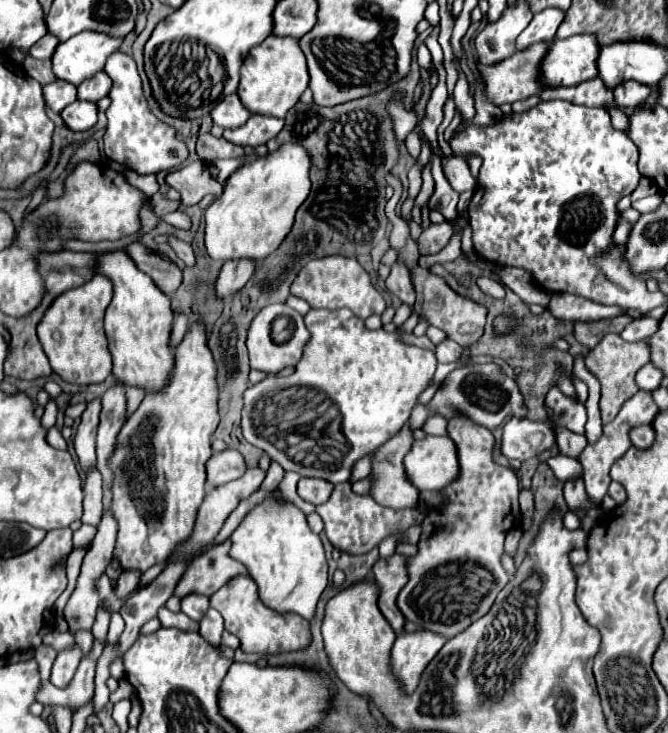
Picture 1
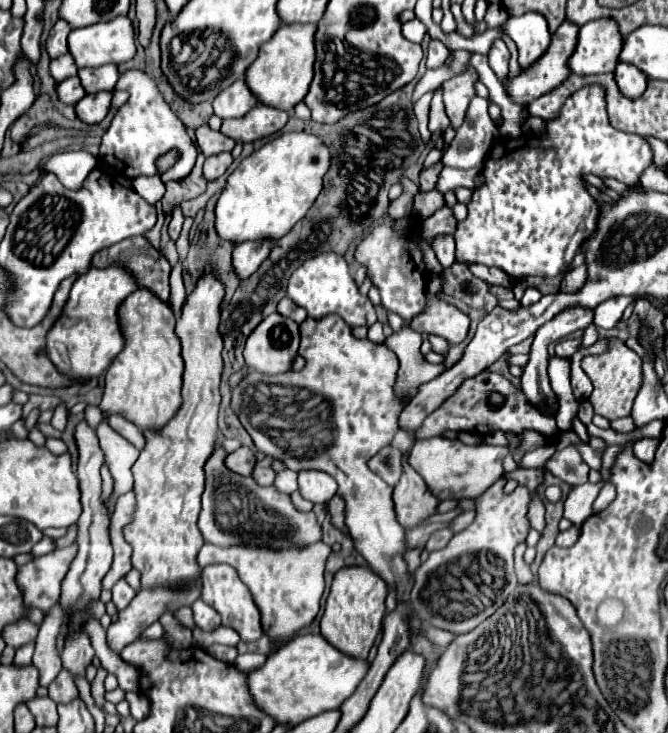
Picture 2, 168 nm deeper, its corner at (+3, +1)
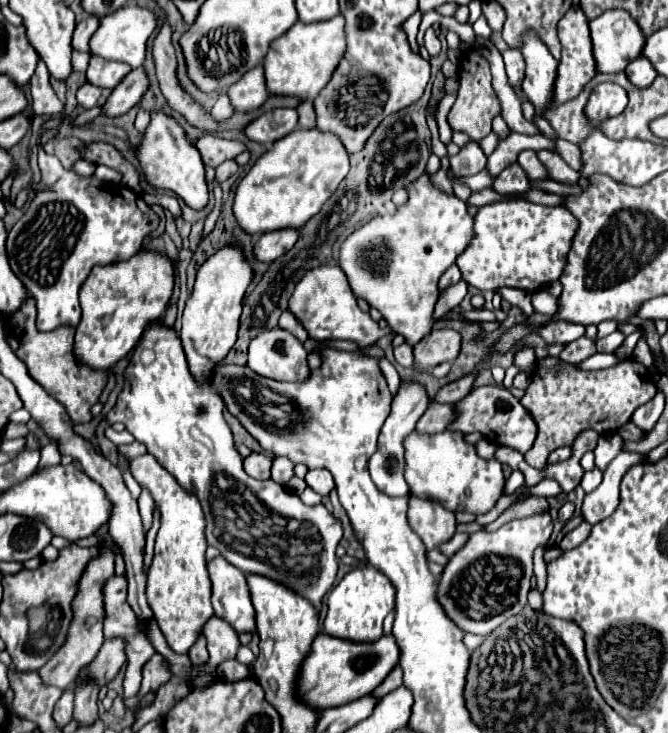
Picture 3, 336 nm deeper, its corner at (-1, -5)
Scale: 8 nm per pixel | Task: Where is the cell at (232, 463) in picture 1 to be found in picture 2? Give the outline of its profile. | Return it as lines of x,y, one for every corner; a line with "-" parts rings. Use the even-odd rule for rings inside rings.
242,446
238,448
236,452
228,454
226,458
226,466
236,472
236,474
242,474
242,476
252,476
252,470
254,470
254,462
256,462
256,456
250,448

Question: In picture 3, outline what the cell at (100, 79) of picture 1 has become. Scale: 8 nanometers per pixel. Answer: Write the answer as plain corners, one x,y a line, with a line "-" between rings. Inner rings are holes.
96,56
90,58
90,66
86,70
86,78
90,84
98,88
116,88
116,84
130,72
128,64
122,62
108,62
108,60
98,60

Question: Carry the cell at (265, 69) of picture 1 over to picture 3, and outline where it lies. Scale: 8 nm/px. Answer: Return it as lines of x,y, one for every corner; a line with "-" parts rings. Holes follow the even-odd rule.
334,16
332,20
316,24
296,22
286,34
270,44
270,50
264,58
264,80
268,92
272,96
290,96
302,102
312,102
318,92
328,84
330,72
334,72
334,68
338,66
344,50
346,40
342,16

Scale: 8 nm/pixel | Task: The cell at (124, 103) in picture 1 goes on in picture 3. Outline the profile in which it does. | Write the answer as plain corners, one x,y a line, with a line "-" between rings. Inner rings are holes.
150,112
150,124
146,126
142,140
134,150
142,168
144,180
152,188
170,190
180,196
188,206
200,210
208,202
208,186
204,180
204,164
198,148
188,140
184,128
164,112

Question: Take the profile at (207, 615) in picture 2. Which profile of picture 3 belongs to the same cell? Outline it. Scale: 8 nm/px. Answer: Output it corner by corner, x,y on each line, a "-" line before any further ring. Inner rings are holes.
212,616
204,624
204,630
202,632
204,632
206,640
208,640
208,652
210,652
208,666
218,668
224,660
230,660
230,658
236,656
236,650
240,646
238,634
222,618

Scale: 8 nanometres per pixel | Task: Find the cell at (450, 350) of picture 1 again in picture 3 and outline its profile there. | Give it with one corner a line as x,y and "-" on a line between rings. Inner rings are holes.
400,344
394,348
394,358
398,364
406,366
406,368
412,368
414,366
413,349
406,344

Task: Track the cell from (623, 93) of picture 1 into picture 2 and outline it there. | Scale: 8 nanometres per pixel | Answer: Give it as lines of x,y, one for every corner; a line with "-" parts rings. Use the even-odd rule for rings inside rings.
618,62
614,74
616,74
616,82
618,82
622,94
626,94
628,98
638,98
640,94
644,94
648,78
646,78
646,74
642,74
642,70
638,70
636,66
630,66
626,62

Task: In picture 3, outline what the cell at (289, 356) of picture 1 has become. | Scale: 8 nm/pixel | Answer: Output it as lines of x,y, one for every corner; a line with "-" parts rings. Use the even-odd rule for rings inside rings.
272,328
250,342
248,366
260,376
284,382
302,382
308,376
308,352
302,342
284,328

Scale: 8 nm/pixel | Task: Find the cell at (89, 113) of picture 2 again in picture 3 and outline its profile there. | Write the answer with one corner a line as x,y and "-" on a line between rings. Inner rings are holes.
142,68
132,70
108,96
108,100
102,106
102,114
104,116
122,116
126,114
132,106
136,106
142,98
142,94
148,88
148,78
144,74

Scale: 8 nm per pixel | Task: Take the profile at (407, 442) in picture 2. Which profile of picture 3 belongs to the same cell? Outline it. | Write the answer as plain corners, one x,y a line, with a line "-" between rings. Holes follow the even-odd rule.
430,402
428,412
418,420
416,432
418,432
418,434
444,432
444,430
446,430
446,424
448,424
448,420
450,420
450,410
452,410
452,406
442,406
442,404

